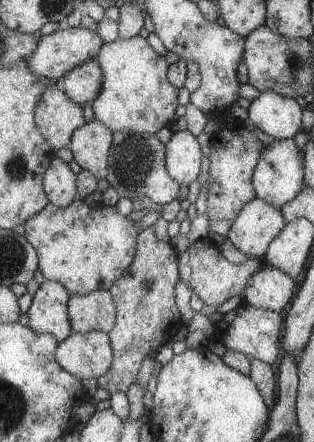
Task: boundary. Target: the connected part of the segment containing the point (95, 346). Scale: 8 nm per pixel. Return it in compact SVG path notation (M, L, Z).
M92 331L74 333L68 339L62 341L62 348L58 348L58 364L66 368L66 372L74 376L85 378L100 378L105 375L113 360L113 352L110 344L109 333Z

